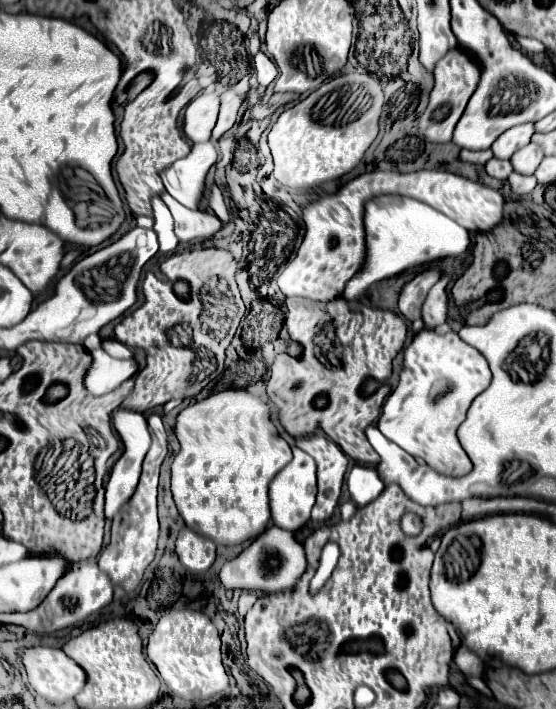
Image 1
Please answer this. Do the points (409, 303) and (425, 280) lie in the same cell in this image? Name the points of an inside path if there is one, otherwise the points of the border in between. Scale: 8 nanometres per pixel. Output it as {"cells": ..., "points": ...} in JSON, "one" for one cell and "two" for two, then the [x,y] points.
{"cells":"one","points":[[413,290]]}

